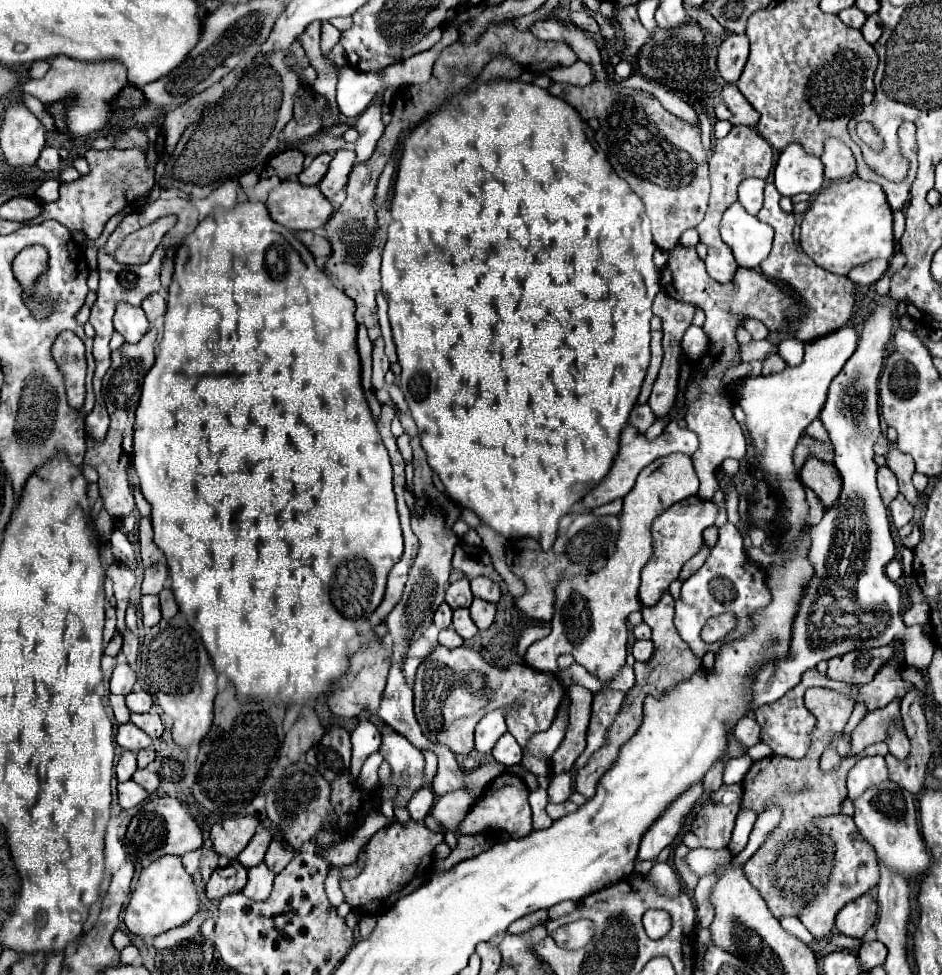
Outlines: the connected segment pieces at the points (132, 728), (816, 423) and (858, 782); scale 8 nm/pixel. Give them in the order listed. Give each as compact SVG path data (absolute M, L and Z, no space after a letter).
M126 723L118 727L118 735L116 741L122 749L130 749L134 753L138 753L140 749L146 749L152 745L150 735L146 735L142 729L138 729L134 723Z
M814 419L808 427L806 427L806 433L818 441L828 441L828 431L824 429L822 421L820 419Z
M864 757L860 759L848 773L848 797L856 799L866 791L866 787L874 783L882 783L888 779L888 769L884 757Z

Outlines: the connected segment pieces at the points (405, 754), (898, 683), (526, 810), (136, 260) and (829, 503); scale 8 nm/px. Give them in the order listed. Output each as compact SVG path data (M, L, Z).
M374 723L382 735L380 753L392 769L391 783L396 787L394 807L406 807L410 797L424 783L424 755L406 737L396 733L392 727Z
M884 665L870 683L856 685L856 689L856 701L864 701L868 705L868 711L874 711L886 707L894 697L902 697L912 689L912 683L902 681L894 665Z
M502 773L490 785L494 785L494 787L488 789L472 805L472 809L468 811L464 821L458 825L456 833L458 835L478 835L478 833L486 833L486 831L506 831L512 837L530 835L534 827L532 827L532 809L528 805L528 787L524 785L524 781L518 775Z
M162 217L150 223L148 227L142 227L134 233L130 233L122 245L116 249L114 259L124 265L139 265L150 259L162 237L174 227L176 219L174 217Z
M808 459L808 463L800 471L800 481L818 495L818 499L824 505L824 511L828 507L832 509L838 503L842 479L834 465L822 463L820 459Z

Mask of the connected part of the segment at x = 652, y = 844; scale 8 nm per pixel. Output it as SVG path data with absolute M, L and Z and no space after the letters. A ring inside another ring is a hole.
M698 781L668 805L668 809L642 835L638 859L654 859L664 847L674 843L674 839L680 833L690 809L702 797L702 791L704 791L702 781Z

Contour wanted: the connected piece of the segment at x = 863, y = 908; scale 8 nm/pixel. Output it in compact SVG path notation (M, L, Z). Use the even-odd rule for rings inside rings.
M870 893L850 901L844 905L836 915L836 929L842 935L862 939L864 933L876 923L878 915L878 903Z

